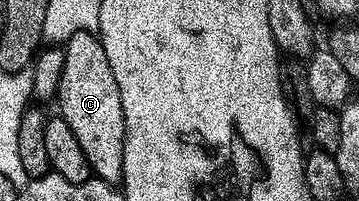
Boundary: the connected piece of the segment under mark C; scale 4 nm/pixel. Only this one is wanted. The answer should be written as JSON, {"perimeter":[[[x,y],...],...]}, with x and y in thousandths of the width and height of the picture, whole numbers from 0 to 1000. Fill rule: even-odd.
{"perimeter":[[[212,159],[201,184],[175,204],[178,323],[173,328],[173,408],[162,463],[164,572],[178,582],[178,602],[206,647],[217,706],[228,721],[228,766],[240,766],[240,806],[256,836],[256,876],[273,896],[292,896],[298,915],[331,920],[345,866],[345,572],[340,567],[340,488],[329,488],[329,408],[318,408],[318,348],[306,348],[306,303],[295,289],[295,249],[284,249],[284,209],[267,159]]]}

